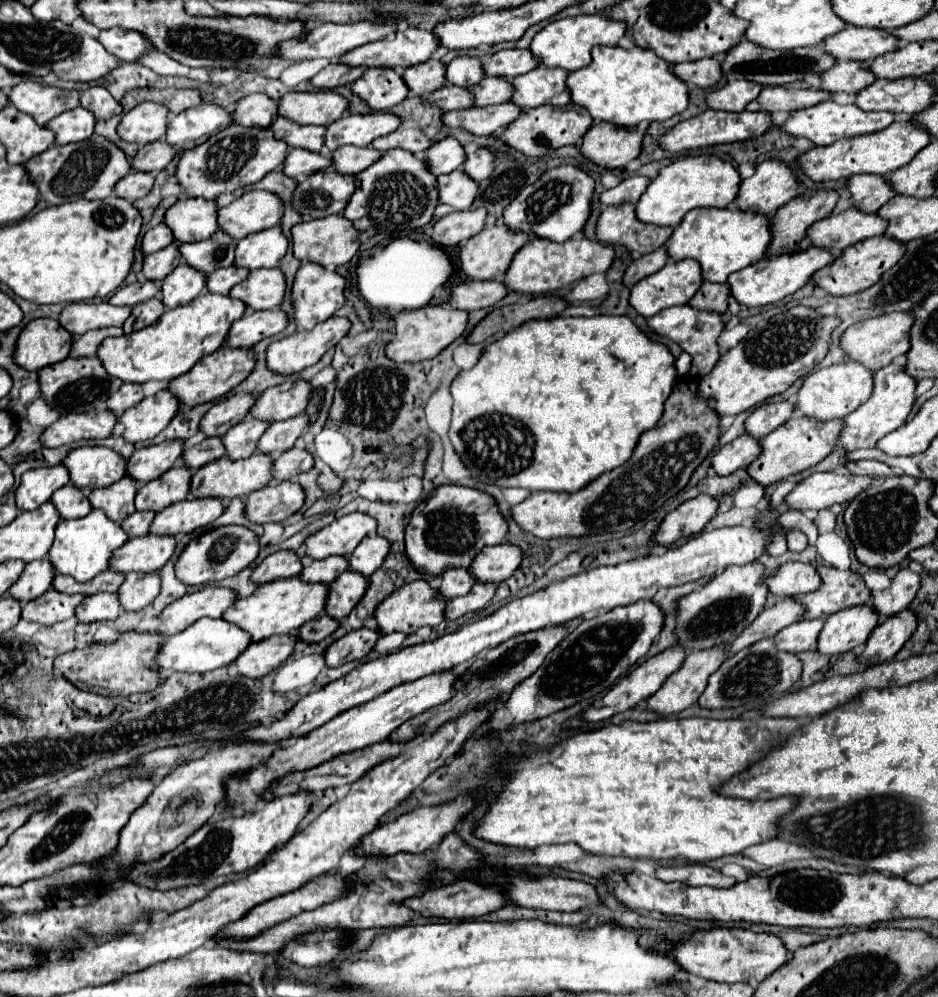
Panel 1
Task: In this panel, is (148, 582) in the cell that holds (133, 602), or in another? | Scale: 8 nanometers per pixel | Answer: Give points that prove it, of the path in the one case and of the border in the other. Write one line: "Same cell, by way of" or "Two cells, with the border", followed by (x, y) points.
Same cell, by way of (146, 595)

